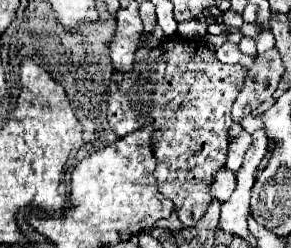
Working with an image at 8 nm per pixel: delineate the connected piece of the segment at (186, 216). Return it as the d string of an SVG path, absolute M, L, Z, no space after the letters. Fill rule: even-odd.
M180 36L166 38L156 48L140 46L136 50L134 68L126 74L114 72L110 78L108 98L108 124L118 136L126 136L138 128L154 126L152 150L156 158L154 178L164 198L174 202L174 210L184 226L196 226L210 204L210 184L220 166L226 164L228 152L228 128L232 124L232 104L244 86L246 68L240 64L222 64L206 44L196 46Z

